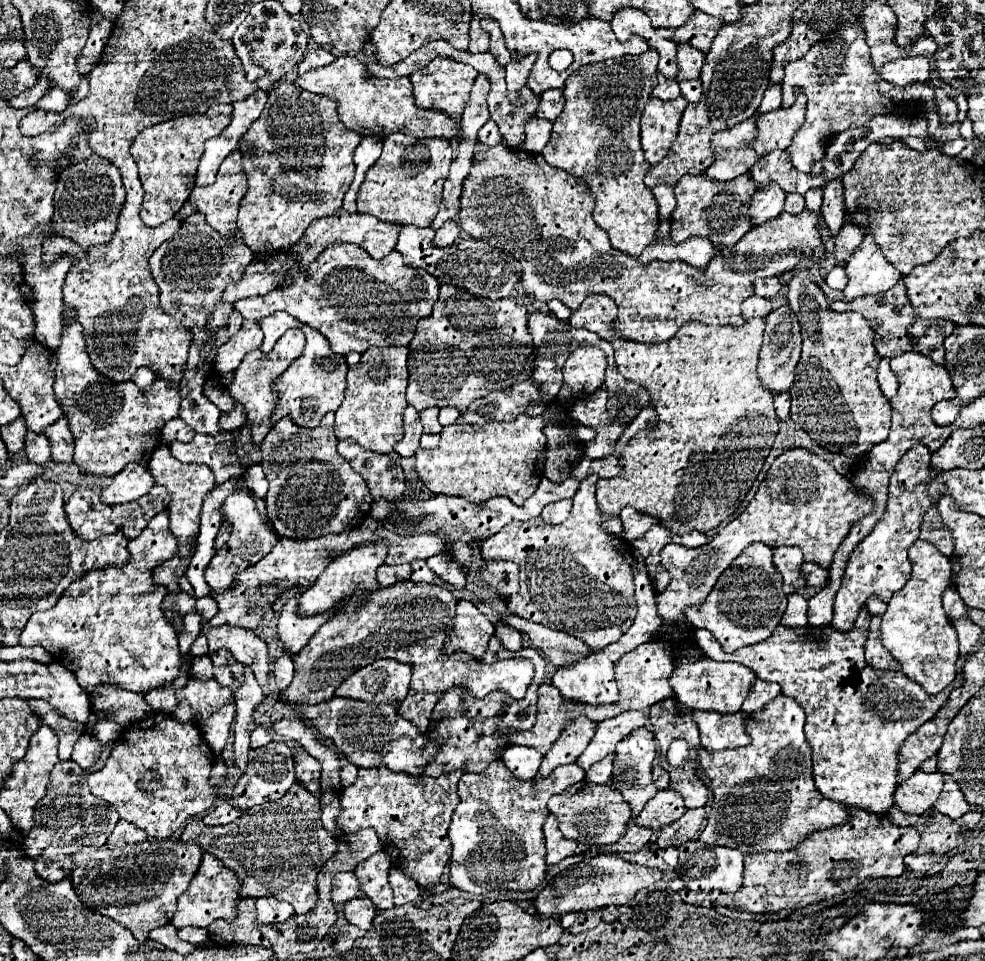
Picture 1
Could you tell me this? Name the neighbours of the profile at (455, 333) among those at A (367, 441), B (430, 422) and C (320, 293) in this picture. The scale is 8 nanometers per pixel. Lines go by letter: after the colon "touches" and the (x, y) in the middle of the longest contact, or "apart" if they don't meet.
A: touches (408, 375)
B: touches (429, 406)
C: touches (425, 317)

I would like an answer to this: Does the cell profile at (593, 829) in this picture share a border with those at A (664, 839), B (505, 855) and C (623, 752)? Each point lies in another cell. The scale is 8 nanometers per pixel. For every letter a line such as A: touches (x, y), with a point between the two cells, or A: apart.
A: apart
B: touches (561, 792)
C: touches (623, 798)

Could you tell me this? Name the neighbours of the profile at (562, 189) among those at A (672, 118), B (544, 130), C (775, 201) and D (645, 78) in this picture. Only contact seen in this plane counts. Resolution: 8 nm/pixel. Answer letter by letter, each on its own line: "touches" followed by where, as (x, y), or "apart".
A: apart
B: touches (532, 151)
C: touches (769, 219)
D: touches (593, 207)

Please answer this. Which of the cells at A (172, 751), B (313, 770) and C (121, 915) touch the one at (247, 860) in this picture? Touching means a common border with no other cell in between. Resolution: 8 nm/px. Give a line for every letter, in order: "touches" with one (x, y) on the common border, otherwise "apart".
A: touches (189, 819)
B: touches (306, 789)
C: touches (193, 842)

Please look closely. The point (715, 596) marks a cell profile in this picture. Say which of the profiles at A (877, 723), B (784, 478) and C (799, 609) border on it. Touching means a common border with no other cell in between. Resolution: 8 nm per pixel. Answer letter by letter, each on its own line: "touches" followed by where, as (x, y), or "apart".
A: touches (738, 648)
B: touches (718, 578)
C: touches (784, 610)

